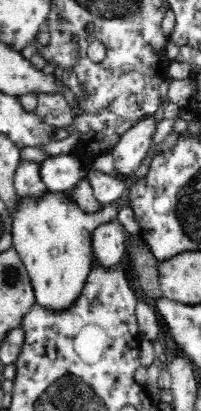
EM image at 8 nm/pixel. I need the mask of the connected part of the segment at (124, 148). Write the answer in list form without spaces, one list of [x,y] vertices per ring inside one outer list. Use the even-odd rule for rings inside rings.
[[[156,114],[144,115],[120,136],[111,152],[119,176],[133,175],[142,160],[151,154],[156,126],[158,126]]]

